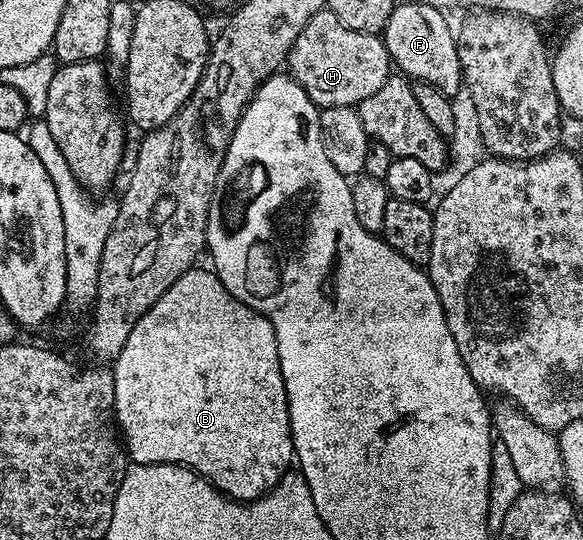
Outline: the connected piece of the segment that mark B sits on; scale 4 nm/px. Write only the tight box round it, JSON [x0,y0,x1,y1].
[114,266,294,502]

